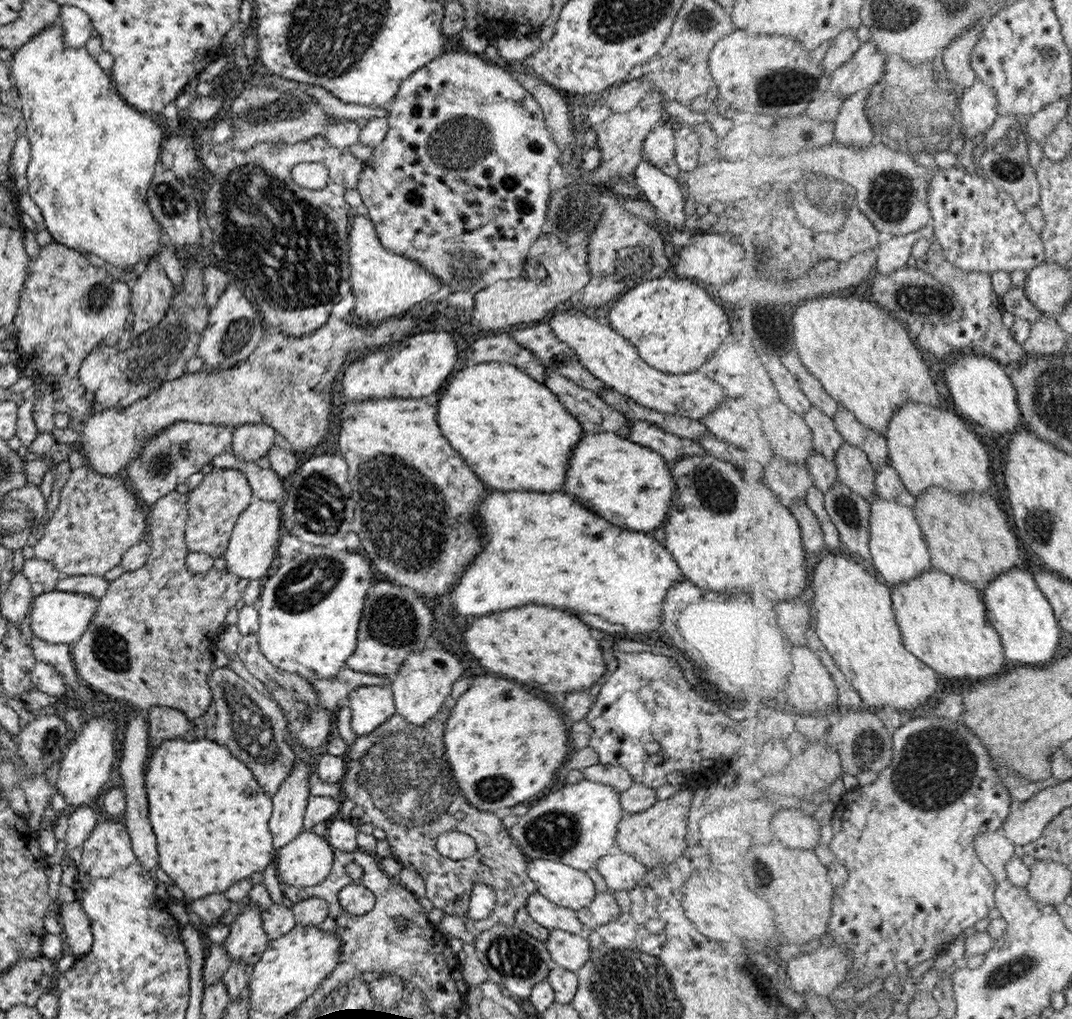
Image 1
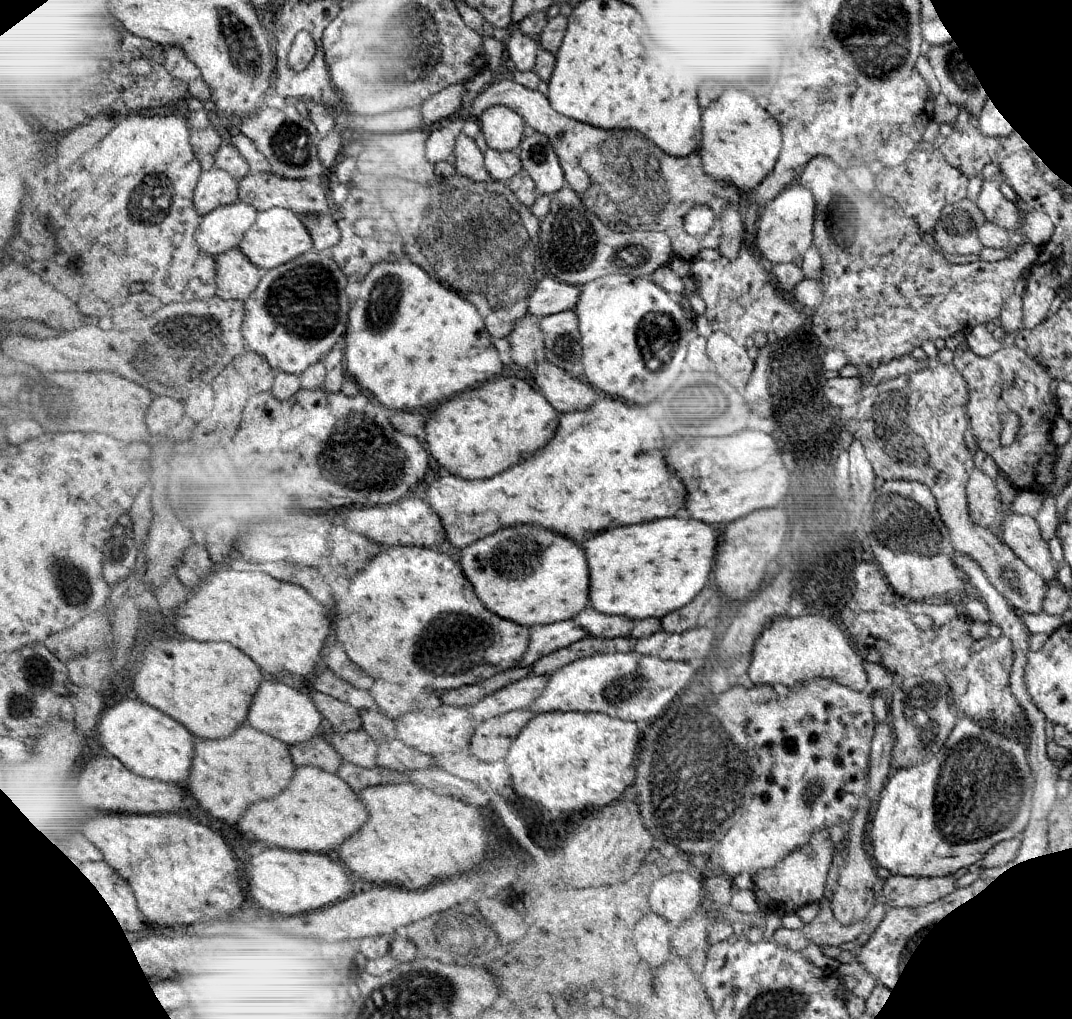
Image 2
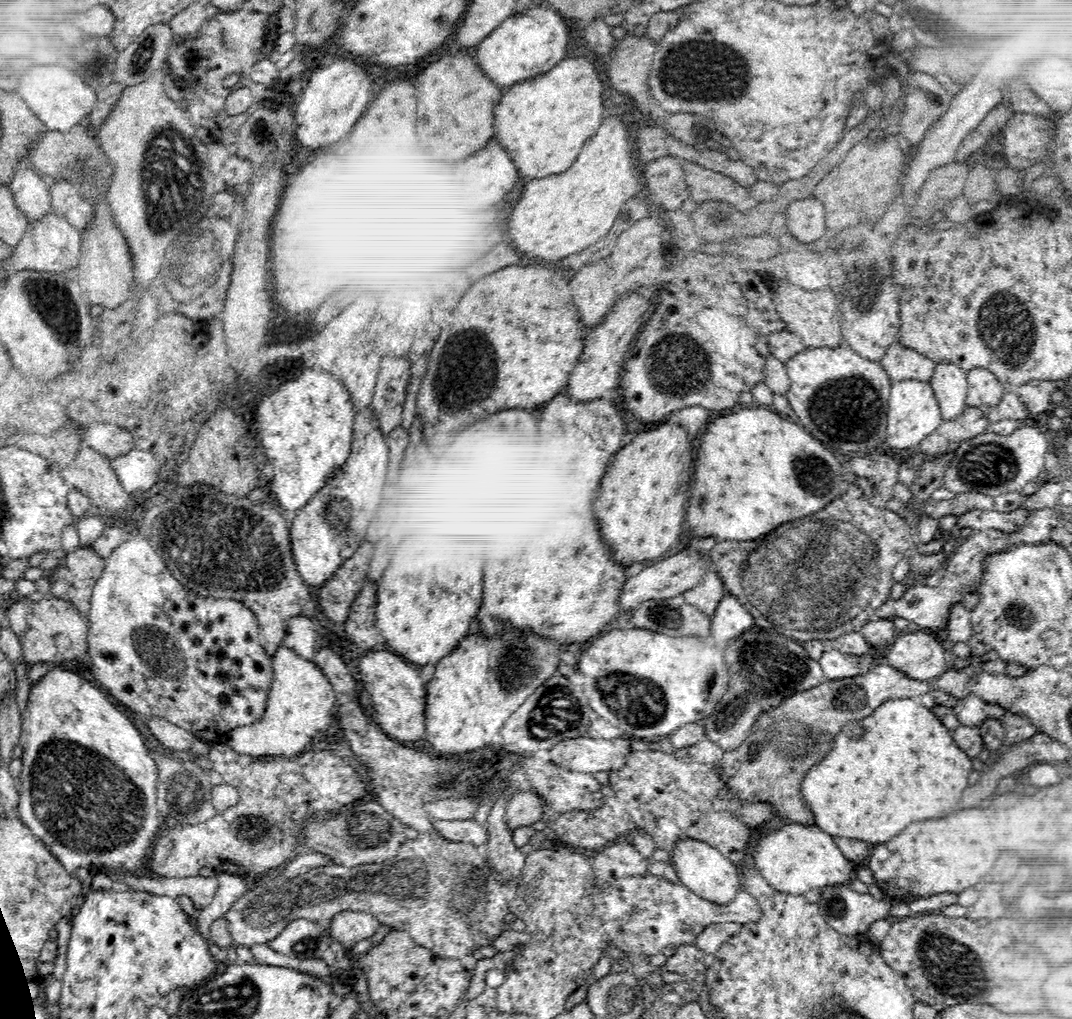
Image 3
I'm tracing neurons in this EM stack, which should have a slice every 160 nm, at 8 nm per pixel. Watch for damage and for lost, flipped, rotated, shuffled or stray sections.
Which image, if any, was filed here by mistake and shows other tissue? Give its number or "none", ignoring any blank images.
none

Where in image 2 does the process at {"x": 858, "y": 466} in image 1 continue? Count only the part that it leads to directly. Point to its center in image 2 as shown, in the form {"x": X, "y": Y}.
{"x": 357, "y": 749}

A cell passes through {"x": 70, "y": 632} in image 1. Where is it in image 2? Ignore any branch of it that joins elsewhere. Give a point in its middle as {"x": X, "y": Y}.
{"x": 785, "y": 221}

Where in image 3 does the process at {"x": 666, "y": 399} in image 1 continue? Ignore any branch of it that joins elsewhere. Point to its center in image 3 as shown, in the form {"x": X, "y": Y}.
{"x": 328, "y": 530}

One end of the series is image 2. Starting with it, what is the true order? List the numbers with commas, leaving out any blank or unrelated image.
2, 3, 1

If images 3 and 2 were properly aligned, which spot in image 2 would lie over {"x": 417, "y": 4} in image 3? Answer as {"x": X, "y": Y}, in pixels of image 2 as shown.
{"x": 148, "y": 848}

